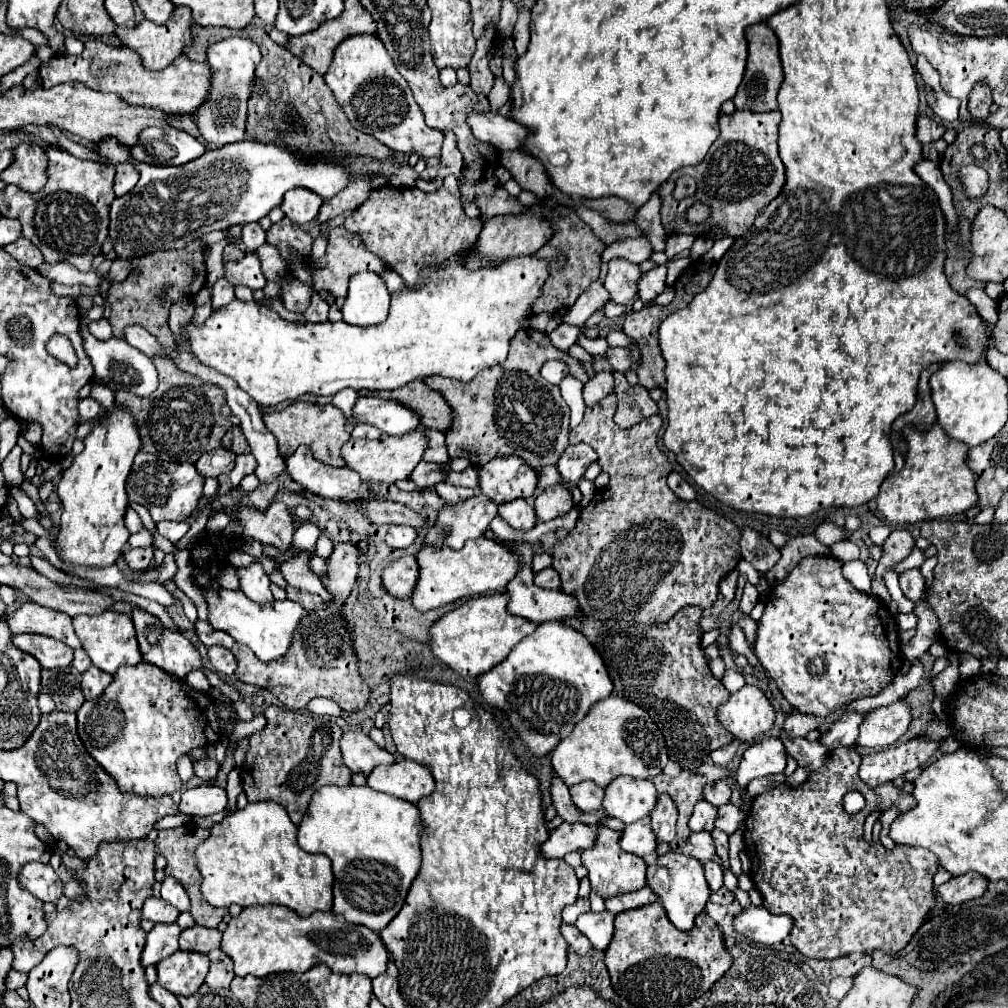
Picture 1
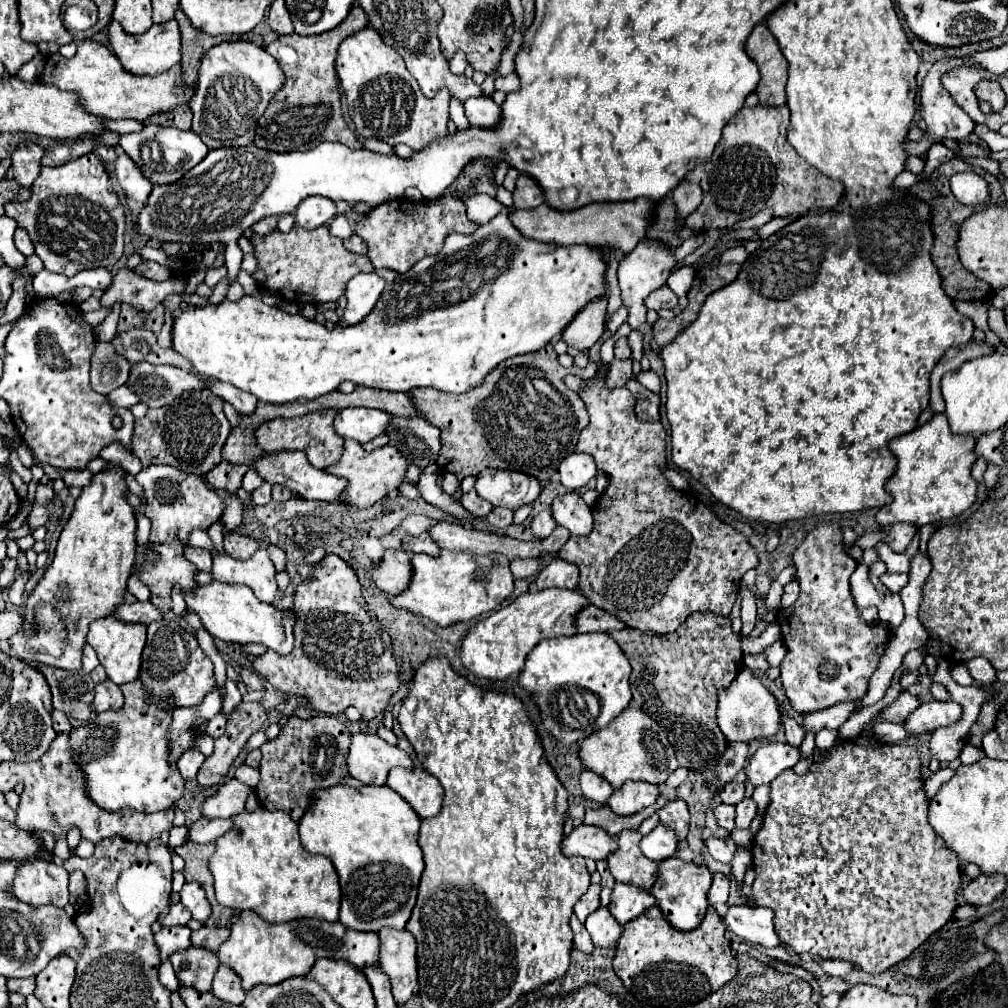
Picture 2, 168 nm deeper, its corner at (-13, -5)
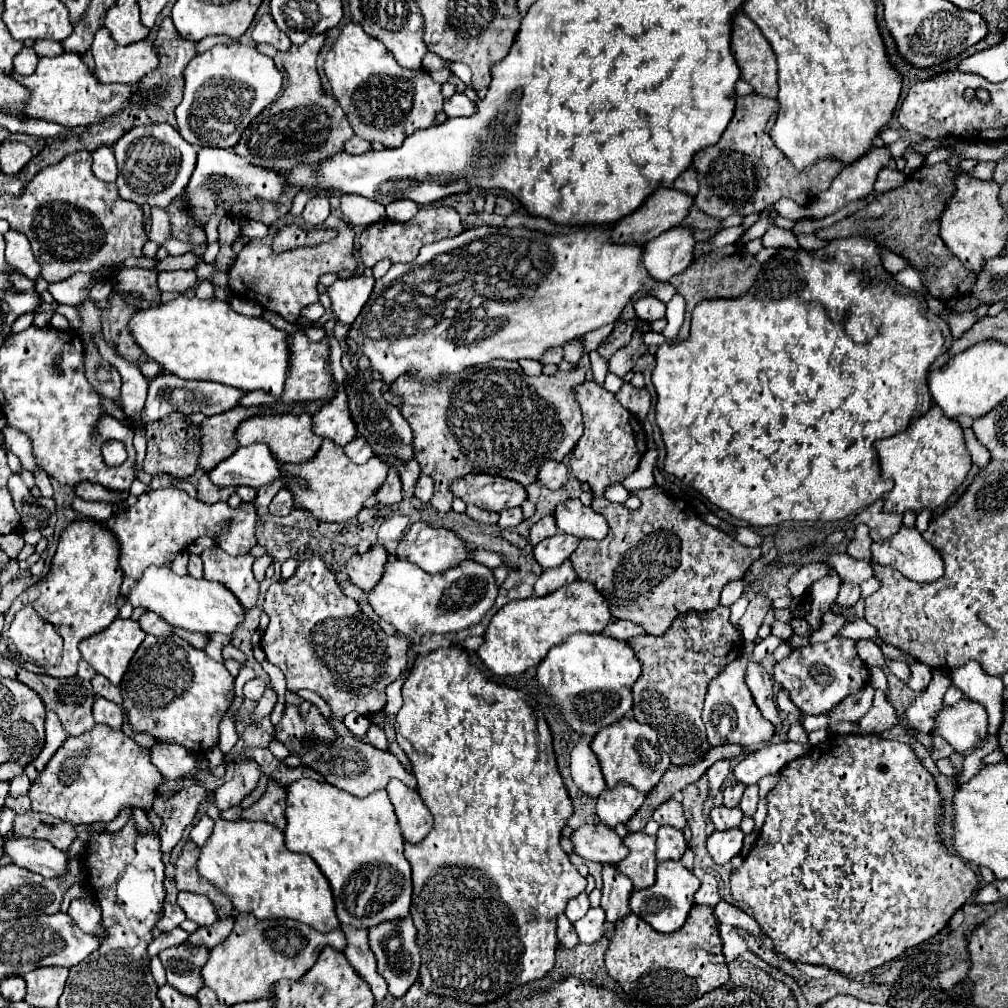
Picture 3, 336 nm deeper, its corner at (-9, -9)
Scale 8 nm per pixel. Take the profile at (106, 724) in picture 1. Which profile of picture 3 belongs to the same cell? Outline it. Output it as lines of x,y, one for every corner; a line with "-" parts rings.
96,724
94,730
84,732
80,736
70,736
64,742
64,746
60,746
60,750
50,758
46,768
40,772
40,776
28,790
28,798
32,800
34,812
56,816
74,826
94,824
94,822
112,822
118,816
118,812
126,806
150,810
154,802
154,790
160,782
162,782
162,774
152,766
146,748
138,746
122,730
112,730
110,726

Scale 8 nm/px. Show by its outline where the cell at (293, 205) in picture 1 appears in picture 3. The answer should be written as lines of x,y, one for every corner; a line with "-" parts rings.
316,196
306,204
306,208
302,212
302,218
308,226
320,226
328,218
328,214
330,214
328,198
326,196

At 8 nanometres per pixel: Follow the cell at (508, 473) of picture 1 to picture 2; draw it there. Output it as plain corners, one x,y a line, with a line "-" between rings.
488,468
480,472
476,480
476,492
494,506
518,510
520,506
534,502
540,496
542,486
528,474

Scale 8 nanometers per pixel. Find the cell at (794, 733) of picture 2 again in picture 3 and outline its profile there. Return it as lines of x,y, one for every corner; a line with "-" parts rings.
748,660
748,670
746,670
746,684
756,700
756,706
760,708
762,716
768,718
770,722
774,722
774,726
780,724
778,720
778,708
774,702
774,680
772,676
762,668
762,664

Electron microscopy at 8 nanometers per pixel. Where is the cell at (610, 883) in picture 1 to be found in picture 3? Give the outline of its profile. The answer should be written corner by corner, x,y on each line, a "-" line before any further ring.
632,832
624,838
624,844
630,848
630,854
618,864
618,870
626,874
634,888
648,888
656,878
656,838
646,832

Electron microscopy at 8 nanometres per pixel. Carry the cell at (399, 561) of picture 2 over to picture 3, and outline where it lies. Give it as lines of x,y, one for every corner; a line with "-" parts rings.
374,544
364,554
354,554
346,562
346,572
350,576
350,582
362,588
364,592
372,590
372,586
376,586
376,582
380,580
380,574
384,574
386,558
388,558
388,552
380,544

